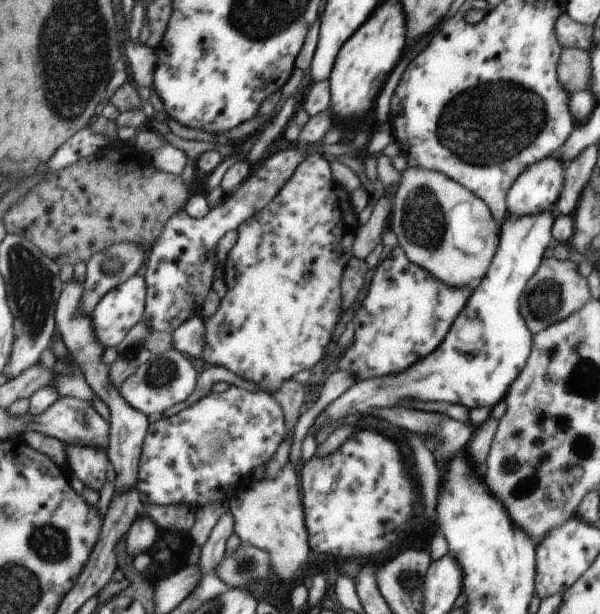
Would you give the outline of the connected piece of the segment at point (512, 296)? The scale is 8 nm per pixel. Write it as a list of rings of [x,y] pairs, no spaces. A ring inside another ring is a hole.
[[[536,213],[524,217],[509,217],[502,223],[501,241],[497,245],[497,256],[488,272],[470,291],[470,305],[462,309],[462,317],[454,321],[450,337],[442,341],[438,353],[430,353],[426,361],[416,361],[408,371],[355,382],[340,397],[328,403],[314,419],[309,430],[312,439],[320,427],[336,423],[348,415],[367,414],[372,407],[394,407],[402,399],[414,401],[444,401],[472,407],[492,407],[506,396],[508,385],[522,369],[530,351],[530,333],[518,313],[518,297],[524,291],[530,277],[542,263],[542,253],[550,243],[552,213]]]

